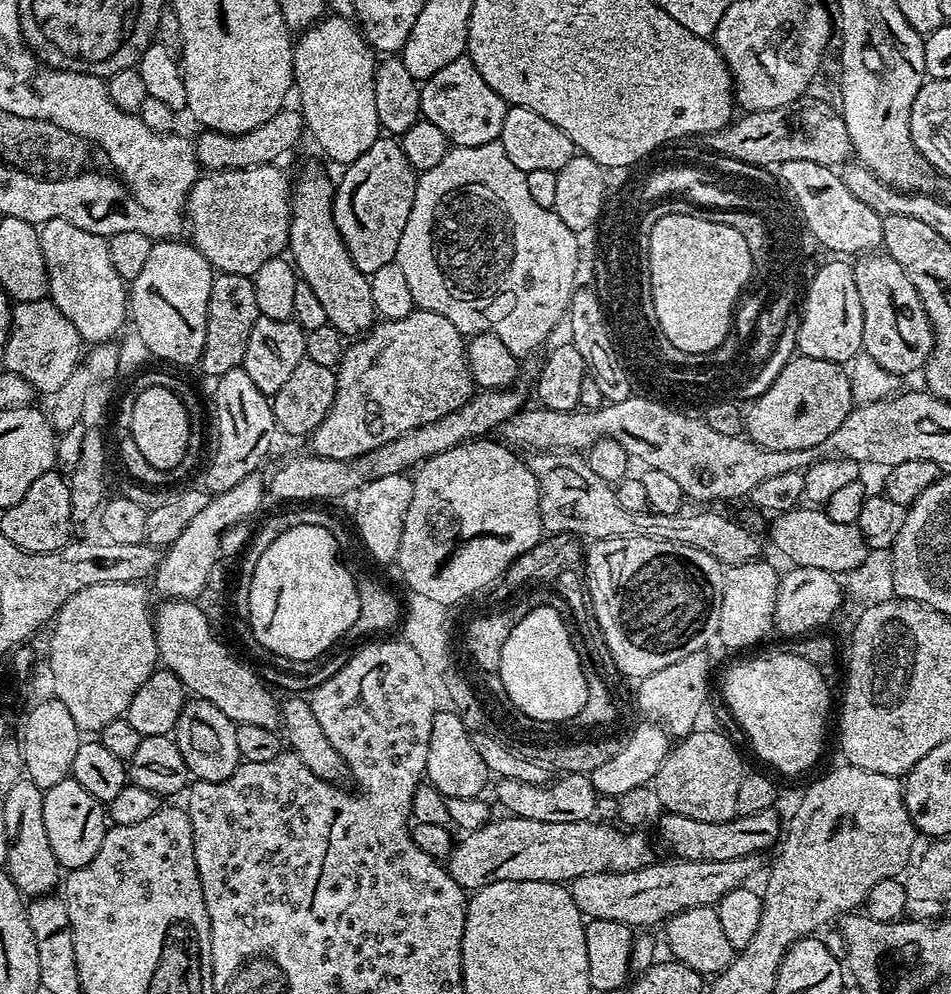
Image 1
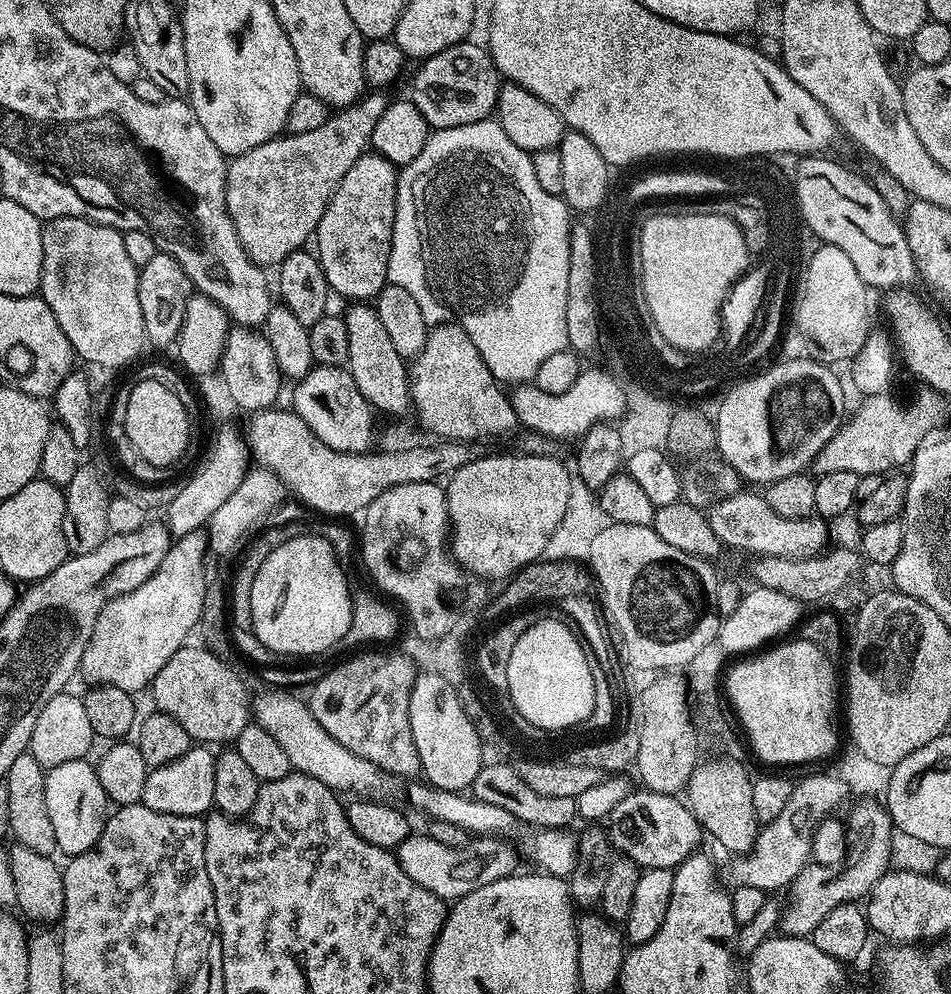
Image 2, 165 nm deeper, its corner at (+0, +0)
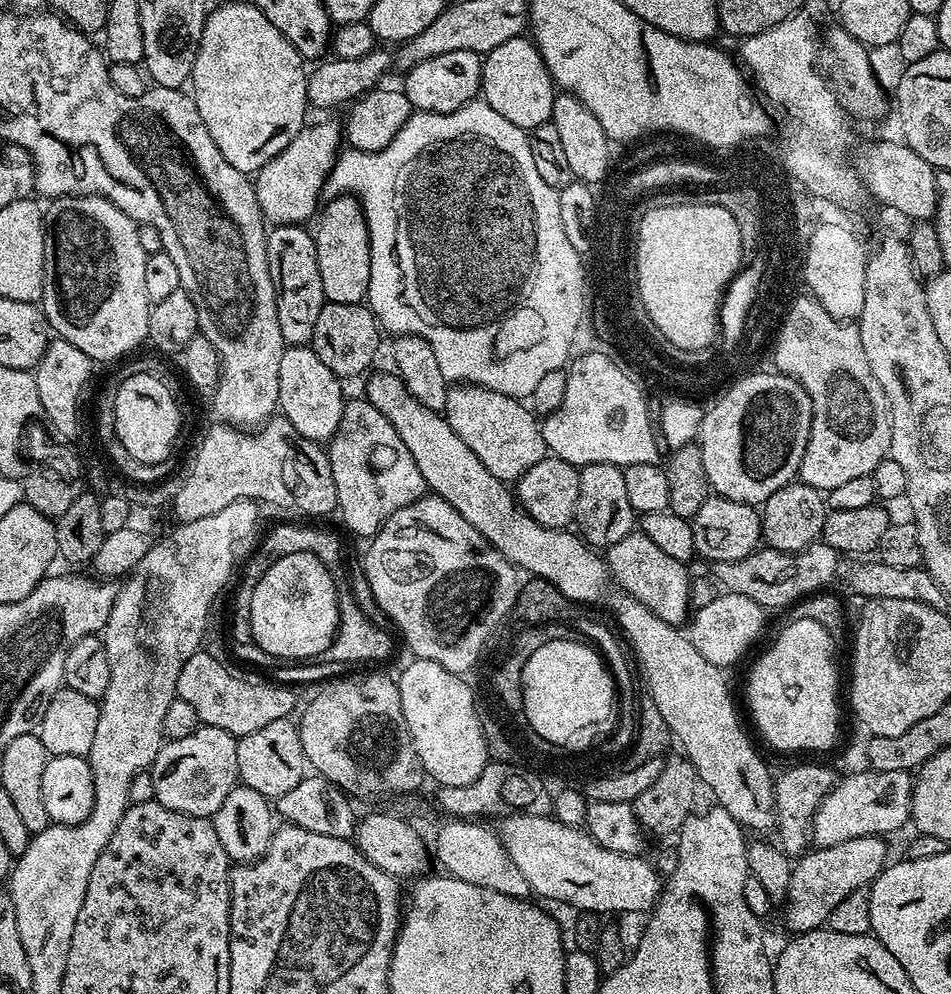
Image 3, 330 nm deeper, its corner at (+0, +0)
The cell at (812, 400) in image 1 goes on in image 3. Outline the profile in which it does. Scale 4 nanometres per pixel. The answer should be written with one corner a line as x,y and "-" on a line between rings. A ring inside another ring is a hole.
752,370
733,380
715,397
714,403
716,405
702,415
701,434
698,439
702,450
702,466
706,466
708,487
715,495
725,496
734,502
763,505
764,500
774,494
774,490
797,479
812,425
810,394
806,394
804,387
792,376
775,370

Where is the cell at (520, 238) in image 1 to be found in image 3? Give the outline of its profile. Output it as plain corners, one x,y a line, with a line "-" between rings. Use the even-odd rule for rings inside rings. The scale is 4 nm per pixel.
477,98
469,102
466,106
462,106
453,112
417,112
413,111
412,116
406,122
406,126
402,126
402,130
398,130
398,134
394,138
394,142
390,142
390,146
386,146
377,152
358,152
355,150
341,151
336,157
336,165
332,167
332,172
328,175
328,180
324,184
325,193
329,197
335,197
341,194
351,194
360,201
364,208
364,217
368,223
368,233
370,234
370,286
366,303
376,316
377,322
385,333
394,332
397,337
401,336
420,336
430,344
434,350
434,357
438,358
439,369
448,382
459,382
461,384
477,384
483,388
494,390
498,394
506,394
517,398
531,397
534,386
538,386
540,379
545,374
550,374
550,370
558,370
564,368
569,363
569,356
560,356
560,330
558,326
550,320
550,286
552,280
574,280
574,284
578,286
578,282
586,282
586,264
583,259
579,262
574,262
574,268
564,268
558,270
554,264
554,254
550,254
550,234
546,234
546,182
542,182
541,176
538,175
538,170
534,167
534,158
530,154
530,142
528,141
528,132
525,129
514,126
514,122
508,121
507,118
502,118
502,114
498,114
498,110
494,110
489,104
485,104
483,99

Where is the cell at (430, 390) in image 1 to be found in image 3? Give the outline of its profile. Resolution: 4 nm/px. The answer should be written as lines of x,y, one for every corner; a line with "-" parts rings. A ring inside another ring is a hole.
461,384
449,387
442,415
448,425
478,454
482,466
494,474
494,478
515,482
546,455
541,421
527,403
517,397
498,394
477,384

